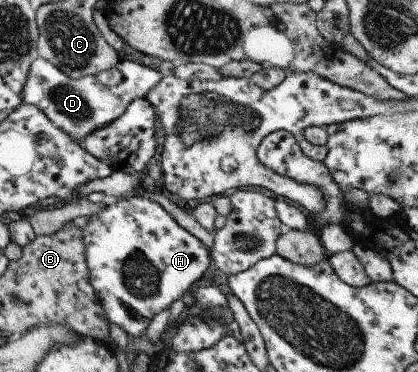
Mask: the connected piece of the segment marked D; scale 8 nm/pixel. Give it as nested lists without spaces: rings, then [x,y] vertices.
[[[39,57],[30,65],[23,88],[23,102],[36,105],[53,125],[80,144],[90,133],[121,117],[133,100],[146,98],[147,93],[154,89],[162,78],[163,75],[151,67],[131,60],[121,60],[115,68],[108,71],[73,79],[49,60]]]

